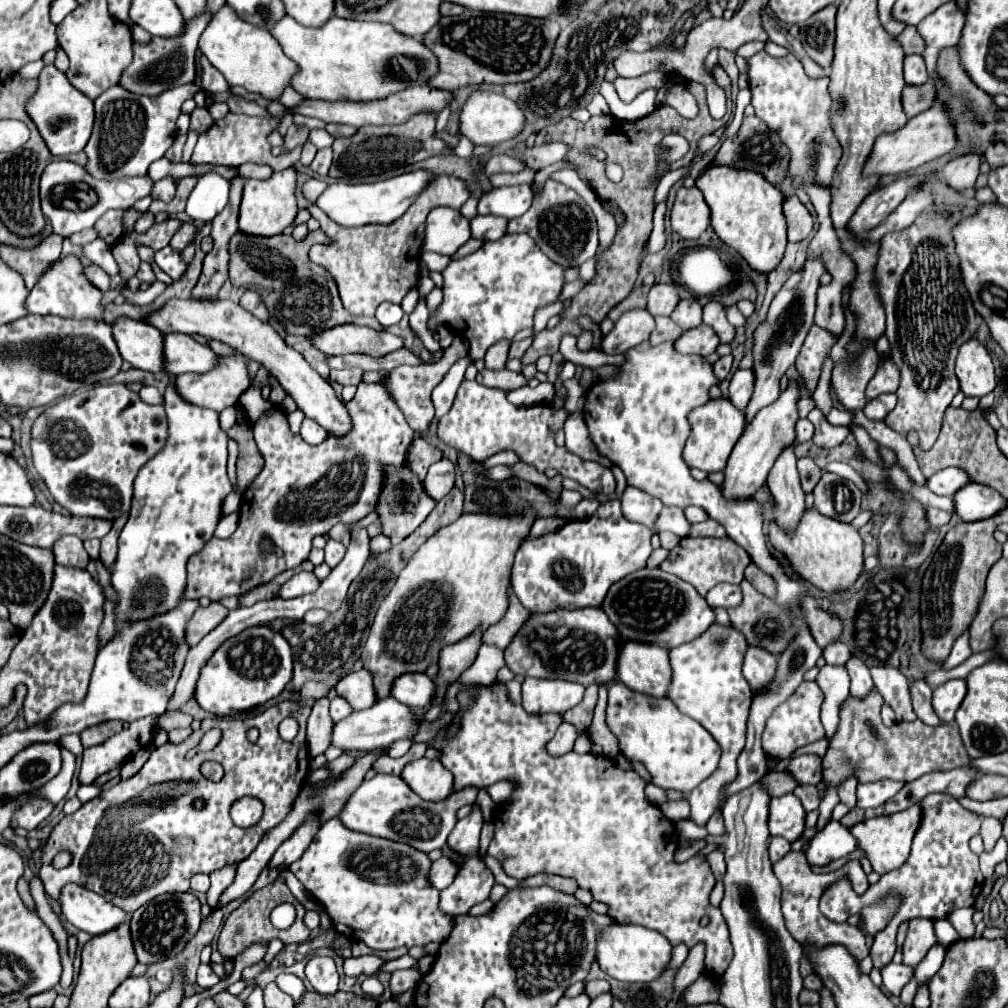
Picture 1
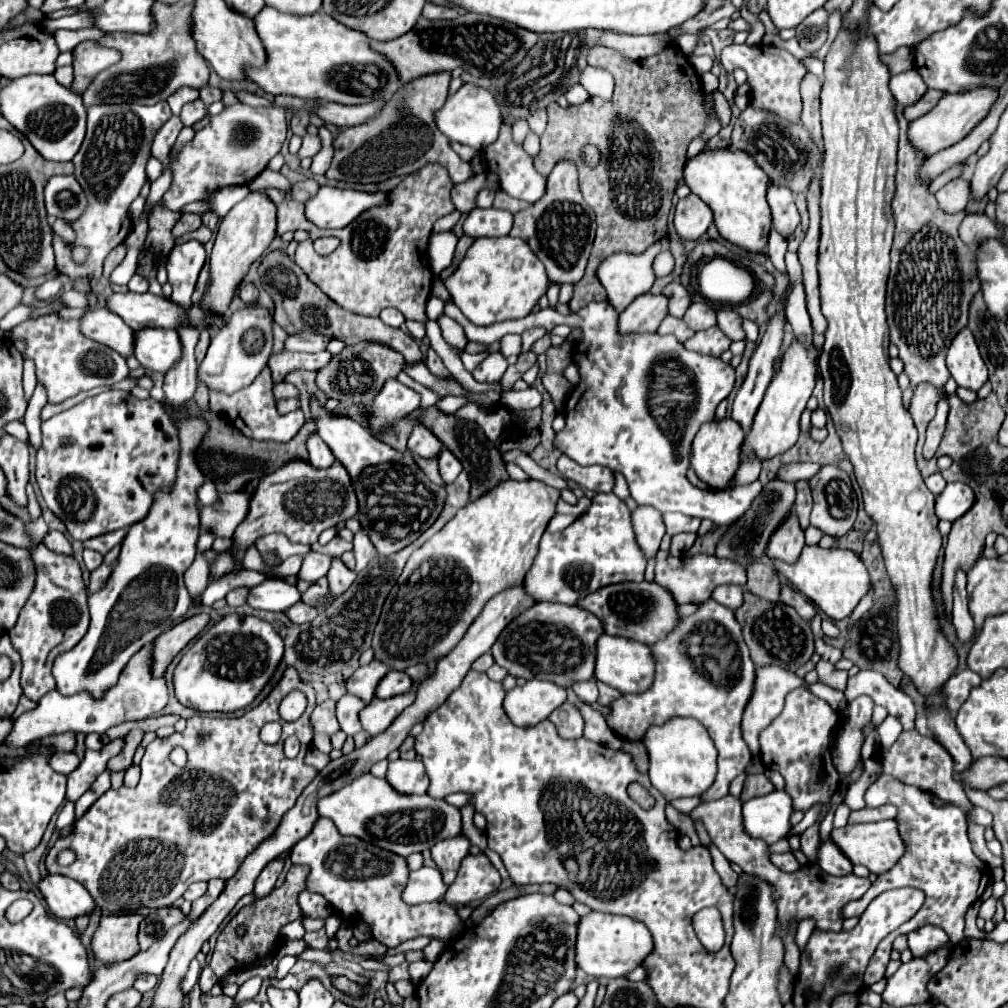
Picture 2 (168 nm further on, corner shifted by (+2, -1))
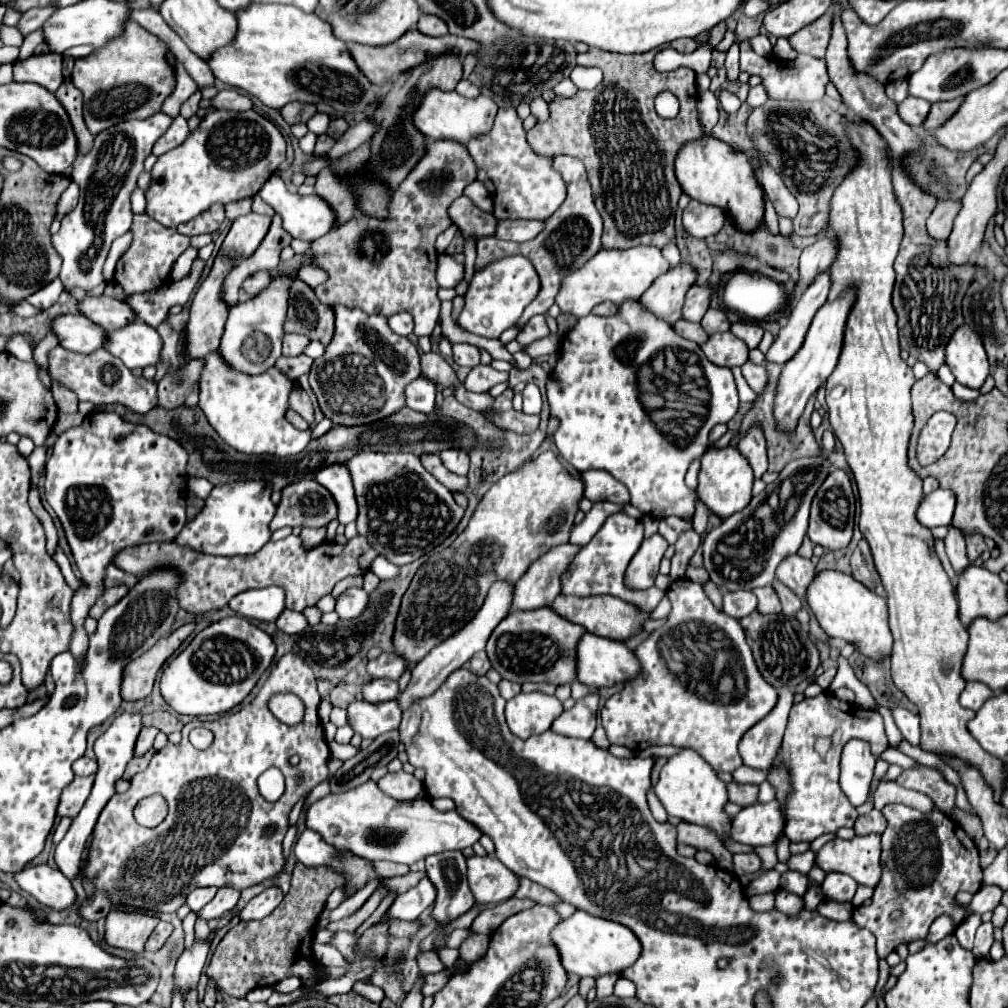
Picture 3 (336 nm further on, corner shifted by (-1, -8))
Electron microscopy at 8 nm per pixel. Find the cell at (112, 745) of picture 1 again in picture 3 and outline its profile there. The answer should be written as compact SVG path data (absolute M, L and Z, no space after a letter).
M75 777L69 787L65 787L65 791L61 793L61 803L57 805L57 815L59 817L75 817L83 803L87 801L91 787L93 787L93 779L95 777Z

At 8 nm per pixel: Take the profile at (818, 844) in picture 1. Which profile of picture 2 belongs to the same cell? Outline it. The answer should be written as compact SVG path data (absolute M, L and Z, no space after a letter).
M824 840L818 848L818 866L832 876L844 876L848 872L852 872L852 864L850 860L846 860L846 856L842 856L840 848L828 840Z

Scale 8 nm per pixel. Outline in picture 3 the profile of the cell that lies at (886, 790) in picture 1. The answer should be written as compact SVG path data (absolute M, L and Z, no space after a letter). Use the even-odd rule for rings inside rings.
M887 805L883 809L883 815L887 819L887 829L883 831L883 839L881 839L883 875L875 887L871 905L867 905L865 909L853 911L853 921L859 927L869 929L875 935L879 957L887 957L901 943L925 939L925 935L929 931L929 923L933 923L943 913L953 915L955 909L959 909L957 901L955 901L955 893L957 891L977 893L981 887L981 879L983 879L983 871L979 867L979 851L977 851L975 843L945 813L941 813L937 809L931 813L921 813L907 805ZM895 911L901 913L897 919L893 919L893 915L891 915Z

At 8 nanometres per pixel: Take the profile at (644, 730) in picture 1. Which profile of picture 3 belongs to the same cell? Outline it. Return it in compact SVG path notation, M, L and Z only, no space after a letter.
M683 749L679 755L671 757L667 765L661 769L659 781L655 785L655 793L659 801L663 803L663 807L667 809L667 815L677 817L685 823L693 823L693 825L711 829L717 835L717 839L723 843L723 847L727 847L732 854L754 852L753 846L739 844L731 839L729 835L731 817L723 811L727 805L725 783L717 777L713 767L705 759L701 759L697 751Z

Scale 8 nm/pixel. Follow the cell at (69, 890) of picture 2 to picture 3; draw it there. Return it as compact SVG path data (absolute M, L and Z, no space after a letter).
M37 865L15 873L19 887L49 909L67 909L75 903L71 881L55 867Z

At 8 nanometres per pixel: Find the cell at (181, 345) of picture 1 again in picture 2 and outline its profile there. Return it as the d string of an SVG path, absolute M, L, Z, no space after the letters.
M142 328L136 332L136 360L154 372L168 372L182 360L182 342L176 330Z

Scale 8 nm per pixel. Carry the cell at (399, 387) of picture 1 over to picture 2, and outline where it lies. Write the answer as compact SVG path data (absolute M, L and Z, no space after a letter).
M416 420L410 440L408 440L408 450L422 458L432 458L438 454L440 448L442 448L442 442L428 428L424 428L420 420Z

